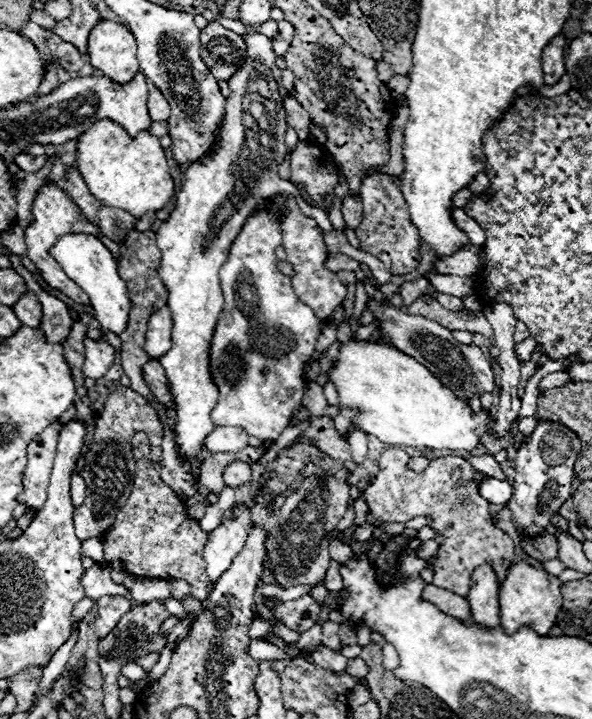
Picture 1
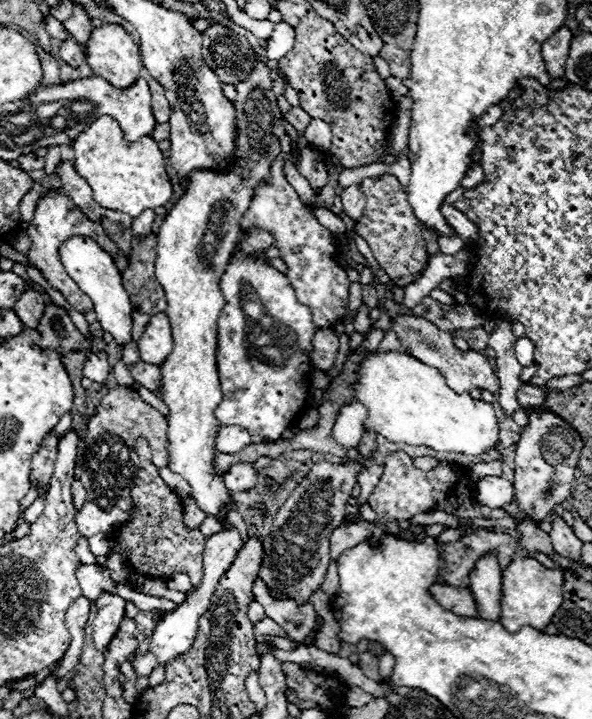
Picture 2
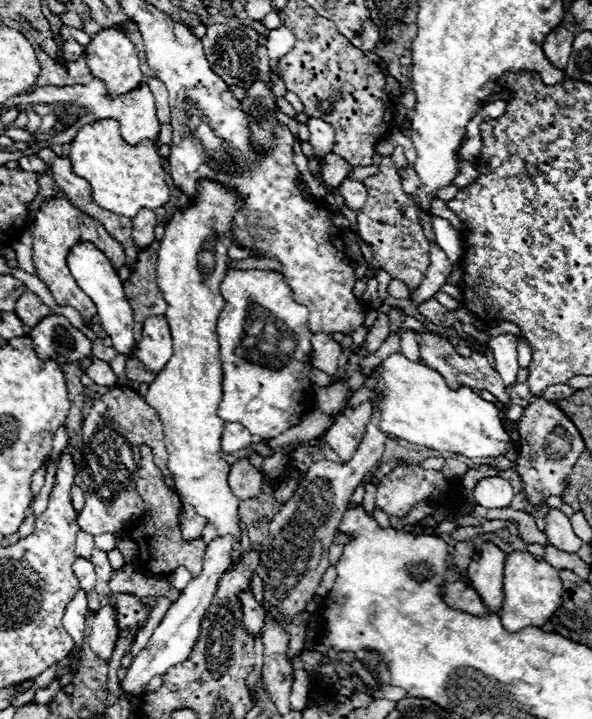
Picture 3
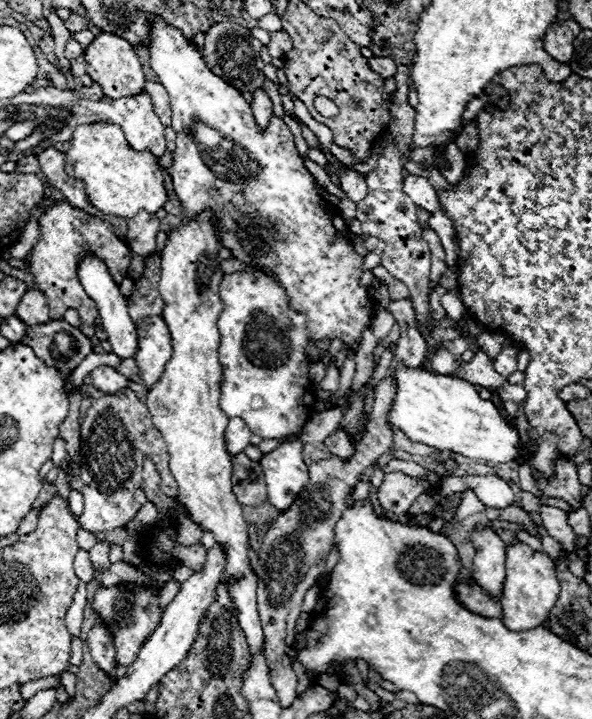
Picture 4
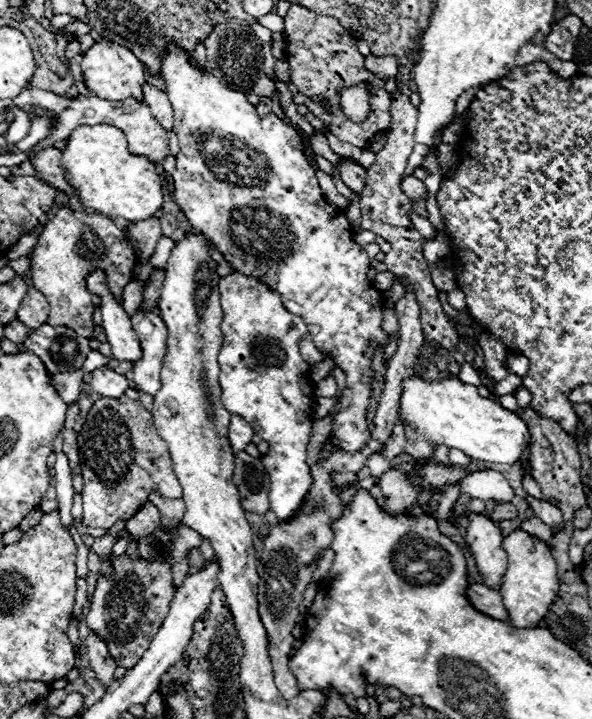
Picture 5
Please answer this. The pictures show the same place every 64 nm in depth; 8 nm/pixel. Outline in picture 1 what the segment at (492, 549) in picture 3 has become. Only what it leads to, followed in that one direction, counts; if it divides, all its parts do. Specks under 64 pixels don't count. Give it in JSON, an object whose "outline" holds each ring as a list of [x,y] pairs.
{"outline":[[[478,566],[472,574],[470,582],[470,622],[482,628],[498,628],[500,626],[500,604],[498,604],[498,584],[494,570],[486,566]]]}

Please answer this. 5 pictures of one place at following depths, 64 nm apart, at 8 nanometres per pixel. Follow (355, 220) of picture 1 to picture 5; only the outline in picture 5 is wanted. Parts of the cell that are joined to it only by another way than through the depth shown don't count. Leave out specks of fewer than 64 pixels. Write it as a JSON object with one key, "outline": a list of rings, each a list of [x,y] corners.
{"outline":[[[340,160],[340,178],[342,182],[356,194],[360,196],[364,190],[364,178],[366,178],[366,170],[356,164],[356,162],[348,162],[348,160]]]}

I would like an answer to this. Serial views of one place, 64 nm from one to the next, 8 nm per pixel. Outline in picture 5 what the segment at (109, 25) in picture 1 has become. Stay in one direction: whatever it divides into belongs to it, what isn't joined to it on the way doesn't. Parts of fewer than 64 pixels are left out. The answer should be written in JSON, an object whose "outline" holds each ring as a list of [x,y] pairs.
{"outline":[[[100,38],[94,42],[90,50],[84,52],[82,58],[82,72],[86,78],[86,86],[98,94],[104,100],[126,100],[126,98],[142,98],[142,86],[146,84],[144,80],[144,68],[126,46],[110,42],[106,38]]]}

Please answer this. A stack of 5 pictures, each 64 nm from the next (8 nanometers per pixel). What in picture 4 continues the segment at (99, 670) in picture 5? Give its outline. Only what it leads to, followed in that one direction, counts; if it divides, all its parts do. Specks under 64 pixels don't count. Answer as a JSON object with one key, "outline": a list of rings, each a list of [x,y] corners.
{"outline":[[[98,622],[92,626],[92,630],[88,632],[88,648],[92,654],[92,660],[104,670],[110,672],[114,666],[114,656],[116,656],[116,648],[114,648],[114,638],[110,634],[110,630]]]}

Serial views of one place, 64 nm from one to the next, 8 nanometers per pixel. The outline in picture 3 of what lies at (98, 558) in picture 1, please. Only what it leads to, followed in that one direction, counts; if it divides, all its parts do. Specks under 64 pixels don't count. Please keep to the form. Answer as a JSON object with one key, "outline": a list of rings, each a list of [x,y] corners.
{"outline":[[[102,534],[102,536],[94,538],[94,550],[110,552],[114,548],[116,548],[116,536],[114,534]]]}

